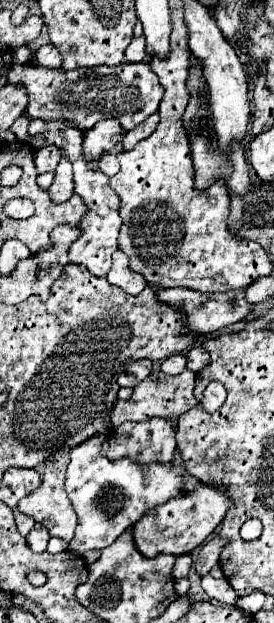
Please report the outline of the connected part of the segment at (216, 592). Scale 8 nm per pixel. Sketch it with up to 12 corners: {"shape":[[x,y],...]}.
{"shape":[[225,577],[201,579],[209,599],[235,605],[237,593]]}

